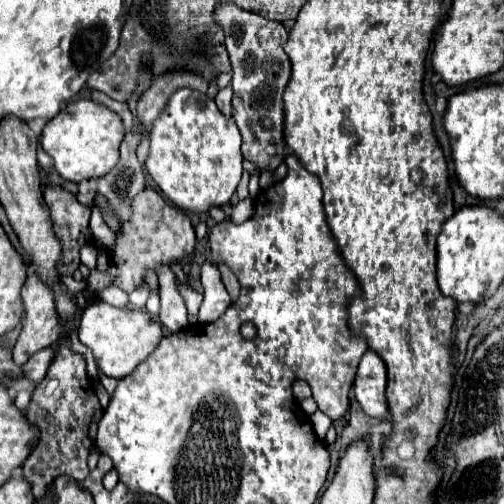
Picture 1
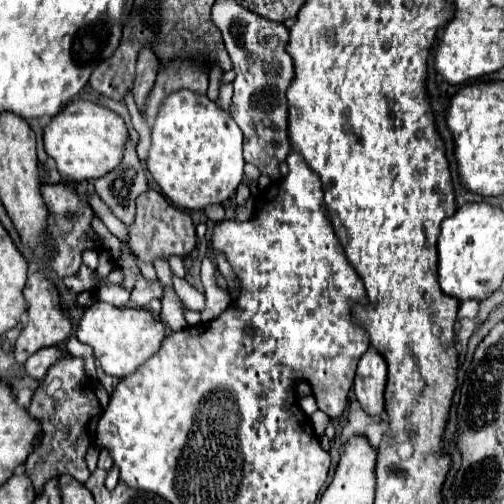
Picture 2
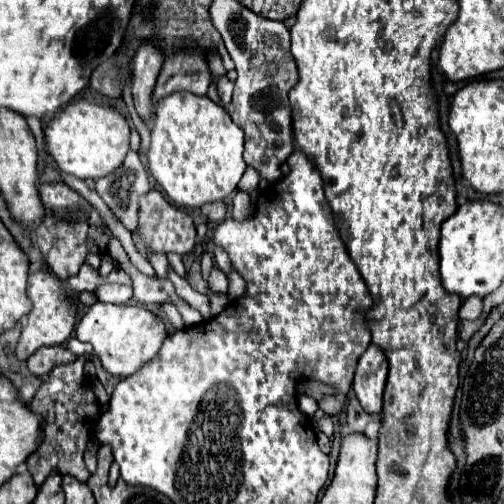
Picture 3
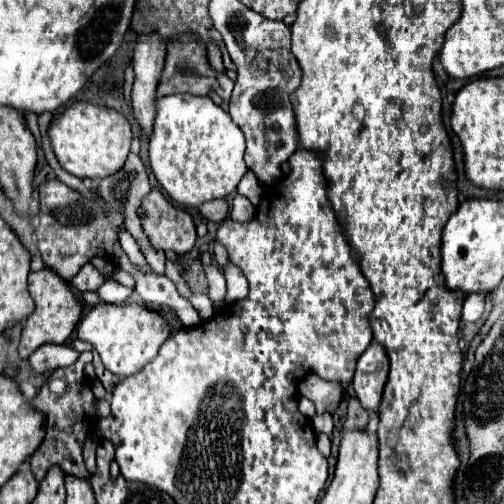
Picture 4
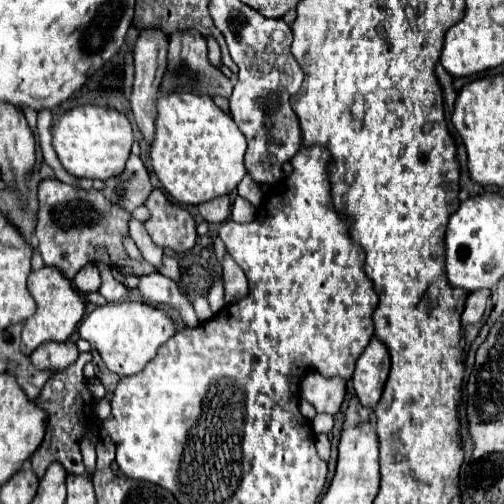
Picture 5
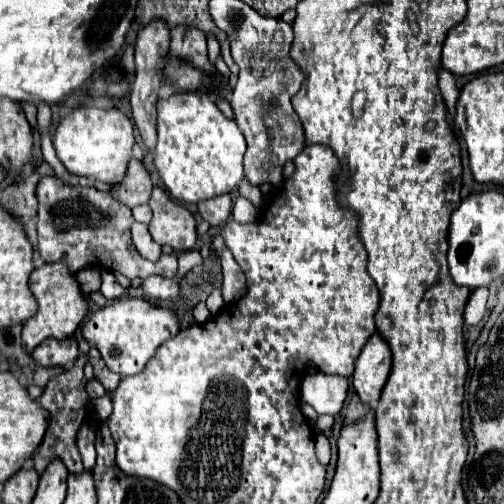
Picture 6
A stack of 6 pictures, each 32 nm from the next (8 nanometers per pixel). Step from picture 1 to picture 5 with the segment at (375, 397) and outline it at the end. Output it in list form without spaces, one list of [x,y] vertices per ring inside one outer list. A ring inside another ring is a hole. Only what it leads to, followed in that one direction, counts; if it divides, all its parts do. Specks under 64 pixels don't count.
[[[372,338],[368,348],[358,358],[356,372],[352,376],[354,390],[364,408],[376,408],[382,396],[382,388],[387,381],[388,372],[390,372],[388,350],[384,348],[384,344]]]

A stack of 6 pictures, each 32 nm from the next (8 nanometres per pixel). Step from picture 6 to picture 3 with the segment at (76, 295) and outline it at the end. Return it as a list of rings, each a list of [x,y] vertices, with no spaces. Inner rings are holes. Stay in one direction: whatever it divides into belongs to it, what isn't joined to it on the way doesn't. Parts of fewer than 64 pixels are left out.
[[[48,272],[30,274],[26,294],[32,302],[32,310],[28,314],[28,324],[22,328],[22,334],[20,334],[20,340],[16,346],[16,358],[22,362],[42,346],[64,344],[70,338],[70,334],[74,330],[74,320],[76,320],[76,308],[70,306],[70,302],[66,300],[66,292],[62,290],[60,282],[52,274],[48,274]]]

